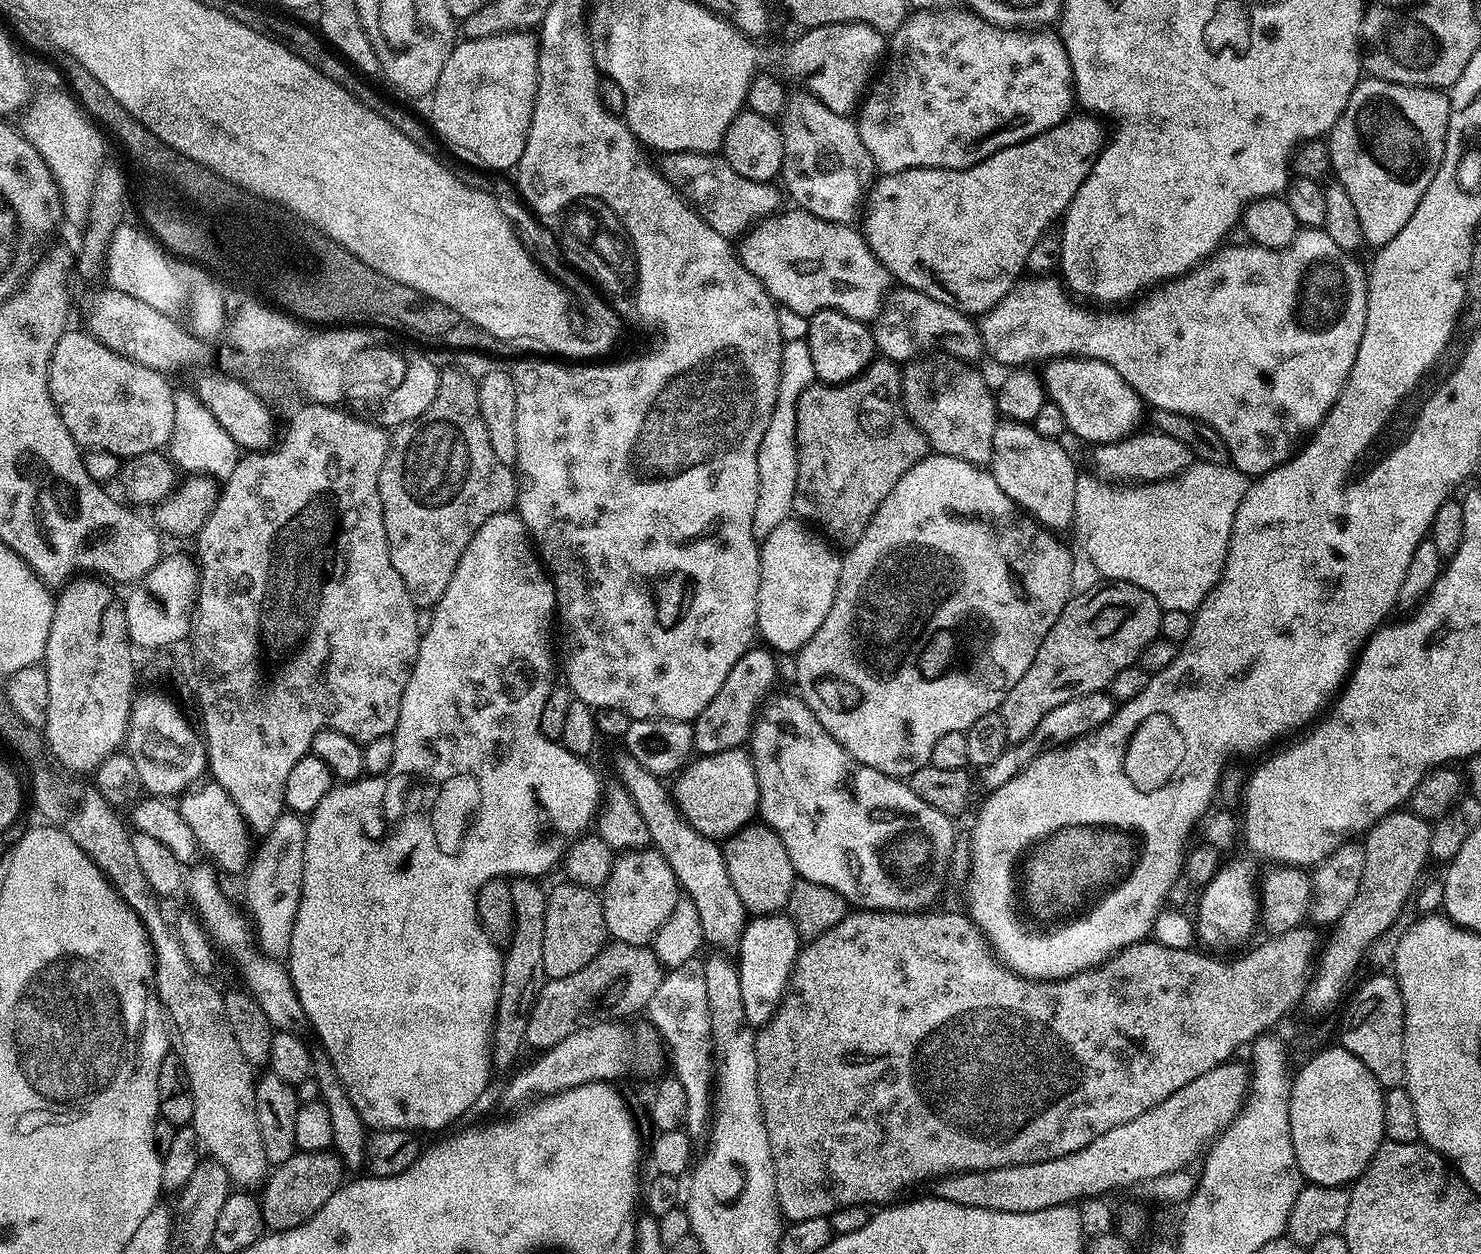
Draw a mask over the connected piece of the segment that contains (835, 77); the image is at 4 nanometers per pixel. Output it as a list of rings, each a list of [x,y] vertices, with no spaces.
[[[827,24],[801,33],[793,44],[786,45],[777,54],[775,71],[781,77],[797,76],[800,80],[808,76],[807,91],[830,106],[834,114],[846,116],[855,113],[873,83],[876,60],[885,59],[885,33],[875,32],[865,24]]]

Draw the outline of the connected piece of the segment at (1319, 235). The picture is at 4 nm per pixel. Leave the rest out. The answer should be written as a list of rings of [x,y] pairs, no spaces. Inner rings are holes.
[[[1304,228],[1297,231],[1295,239],[1287,248],[1262,248],[1251,242],[1243,243],[1237,248],[1221,247],[1203,264],[1173,282],[1165,283],[1162,290],[1145,295],[1133,312],[1122,312],[1118,316],[1087,316],[1086,313],[1071,308],[1068,305],[1069,297],[1061,281],[1056,278],[1030,278],[1025,281],[1026,284],[1017,283],[1016,287],[1006,294],[1006,298],[999,300],[979,321],[984,352],[992,355],[1000,364],[1012,364],[1008,366],[1028,366],[1031,360],[1043,361],[1055,357],[1092,357],[1094,360],[1104,360],[1125,379],[1145,405],[1150,404],[1153,409],[1161,408],[1188,415],[1191,419],[1200,420],[1212,427],[1228,448],[1231,467],[1249,478],[1265,476],[1270,470],[1285,464],[1289,458],[1296,455],[1302,442],[1307,441],[1316,427],[1324,421],[1324,415],[1334,406],[1338,394],[1342,394],[1344,383],[1347,382],[1350,370],[1354,366],[1358,346],[1362,342],[1362,330],[1366,326],[1368,281],[1365,269],[1347,264],[1344,261],[1347,260],[1346,254],[1338,246],[1334,246],[1334,238],[1330,238],[1330,234],[1326,234],[1323,228]]]

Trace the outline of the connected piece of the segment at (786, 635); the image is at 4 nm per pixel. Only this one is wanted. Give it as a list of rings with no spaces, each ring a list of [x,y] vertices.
[[[796,518],[783,520],[760,544],[756,626],[759,639],[769,649],[795,654],[814,638],[818,626],[826,622],[826,614],[830,614],[830,606],[834,606],[842,563],[841,557],[836,557],[831,550],[807,523]]]

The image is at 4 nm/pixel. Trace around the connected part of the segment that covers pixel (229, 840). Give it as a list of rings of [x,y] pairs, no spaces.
[[[200,782],[188,788],[179,797],[178,807],[182,818],[186,818],[186,826],[190,826],[190,831],[194,833],[194,838],[200,844],[201,853],[205,857],[208,855],[217,864],[215,867],[221,873],[222,871],[243,873],[250,863],[250,855],[254,850],[254,842],[248,827],[238,806],[234,806],[234,798],[230,798],[230,794],[226,794],[226,790],[222,790],[220,784],[204,783]]]

